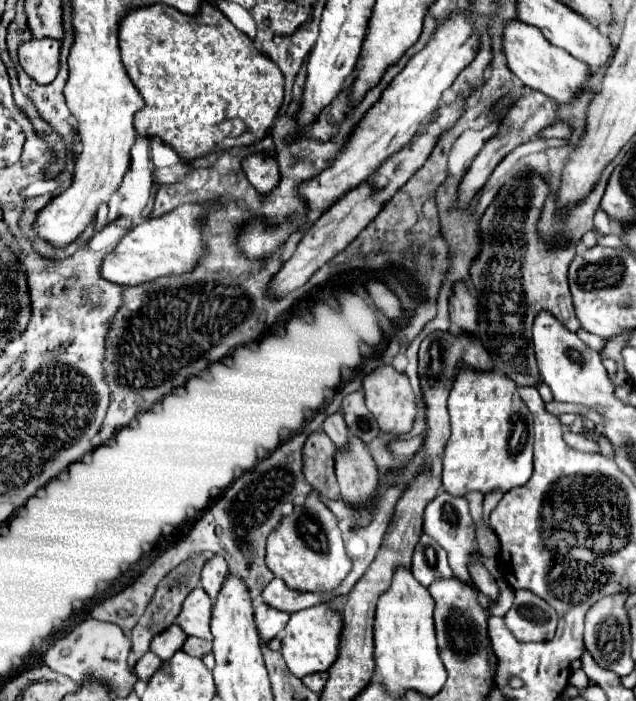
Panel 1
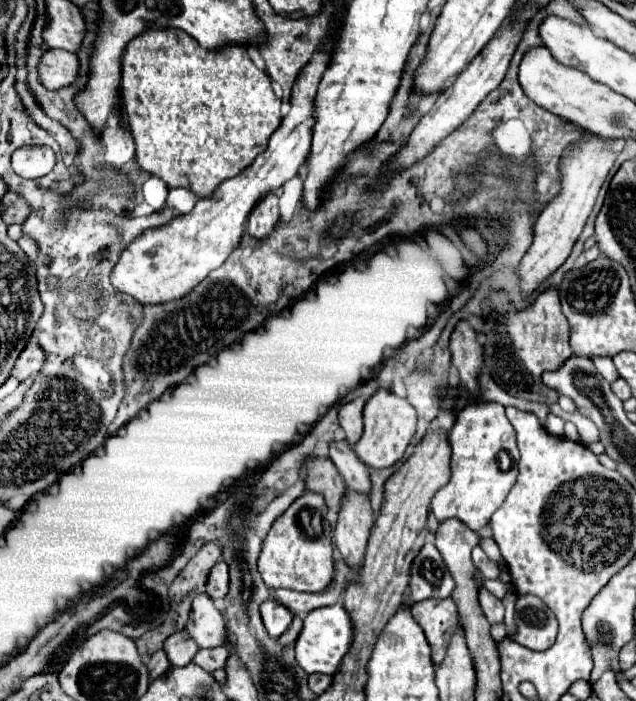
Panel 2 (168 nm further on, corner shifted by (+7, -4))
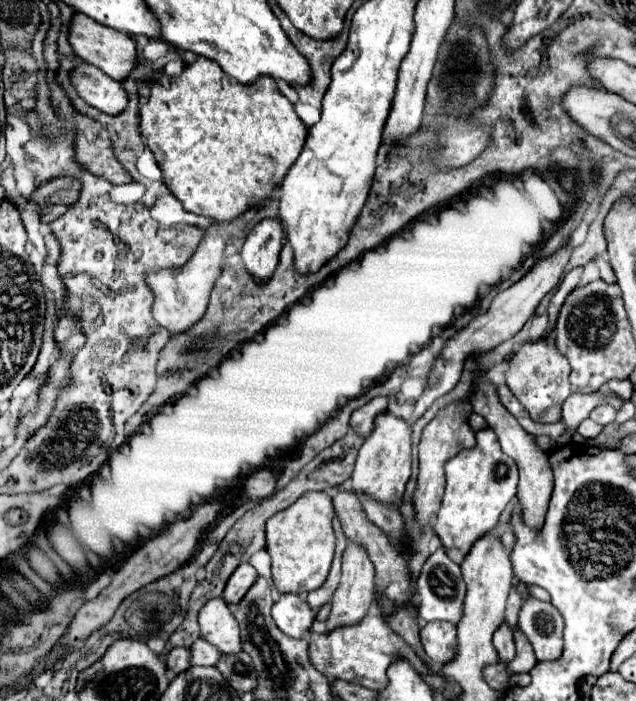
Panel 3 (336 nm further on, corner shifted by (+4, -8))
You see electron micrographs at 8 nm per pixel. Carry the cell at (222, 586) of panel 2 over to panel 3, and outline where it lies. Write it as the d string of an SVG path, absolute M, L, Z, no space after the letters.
M239 564L239 568L235 568L235 572L225 584L223 600L227 604L237 604L245 596L245 592L251 588L255 578L257 578L257 572L251 564Z

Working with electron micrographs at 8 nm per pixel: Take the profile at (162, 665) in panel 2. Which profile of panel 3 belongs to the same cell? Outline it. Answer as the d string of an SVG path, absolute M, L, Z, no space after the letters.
M173 648L165 656L165 666L171 676L177 676L189 668L189 648Z

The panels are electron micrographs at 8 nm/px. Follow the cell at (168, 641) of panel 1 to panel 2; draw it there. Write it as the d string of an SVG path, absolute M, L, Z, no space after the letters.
M184 630L184 632L176 632L174 636L170 636L164 644L164 650L168 652L168 660L172 660L172 666L186 666L196 656L198 644Z

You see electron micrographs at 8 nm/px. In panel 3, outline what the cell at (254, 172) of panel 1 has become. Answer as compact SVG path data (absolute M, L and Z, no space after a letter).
M279 218L261 220L245 238L241 258L245 268L257 278L267 280L277 266L279 252L283 246L283 224Z

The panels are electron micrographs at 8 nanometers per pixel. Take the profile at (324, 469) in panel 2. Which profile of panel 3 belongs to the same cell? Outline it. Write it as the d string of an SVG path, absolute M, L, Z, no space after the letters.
M335 486L337 492L333 492L333 506L335 506L335 514L343 526L343 532L347 538L351 540L357 540L361 542L367 552L369 552L369 558L371 562L375 564L375 582L377 582L377 592L379 594L385 594L387 598L391 598L397 606L405 604L407 598L411 596L411 582L409 582L409 568L407 568L407 562L405 558L401 556L401 552L393 546L393 542L387 538L387 534L383 534L379 530L379 526L375 526L371 520L367 520L367 514L363 512L361 508L361 502L359 498L345 490L343 486Z

